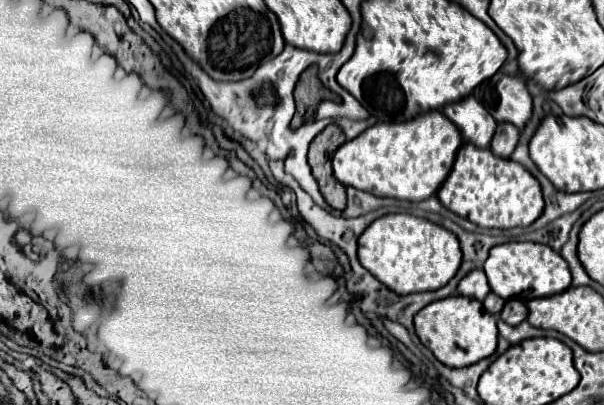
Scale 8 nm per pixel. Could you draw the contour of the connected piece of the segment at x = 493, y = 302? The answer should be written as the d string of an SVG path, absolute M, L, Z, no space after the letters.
M490 292L482 304L484 304L484 308L486 308L488 314L500 316L500 310L502 310L502 306L504 306L504 300L502 300L500 296L496 296L494 292Z

